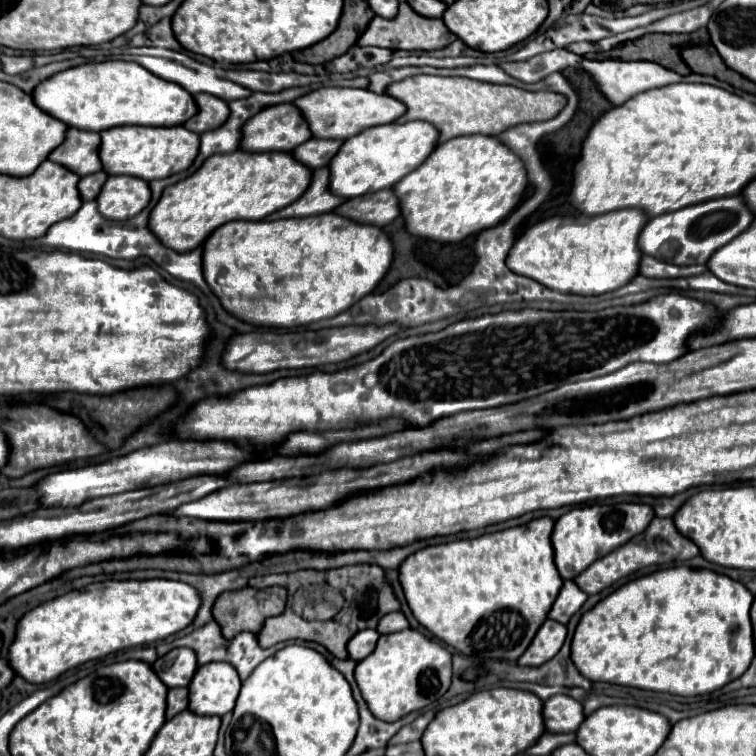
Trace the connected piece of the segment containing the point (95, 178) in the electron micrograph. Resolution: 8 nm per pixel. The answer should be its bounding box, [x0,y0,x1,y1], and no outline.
[78,172,108,200]

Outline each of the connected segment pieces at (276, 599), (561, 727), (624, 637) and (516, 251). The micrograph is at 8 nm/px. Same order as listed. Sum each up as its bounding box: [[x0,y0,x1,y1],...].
[[212,586,286,640],[544,694,584,732],[570,566,754,696],[506,208,650,295]]

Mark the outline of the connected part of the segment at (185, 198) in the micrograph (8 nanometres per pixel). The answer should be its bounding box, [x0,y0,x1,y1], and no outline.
[150,152,310,252]

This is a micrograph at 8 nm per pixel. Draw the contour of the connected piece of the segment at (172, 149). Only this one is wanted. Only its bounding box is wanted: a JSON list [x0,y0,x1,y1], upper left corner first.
[100,126,198,180]

